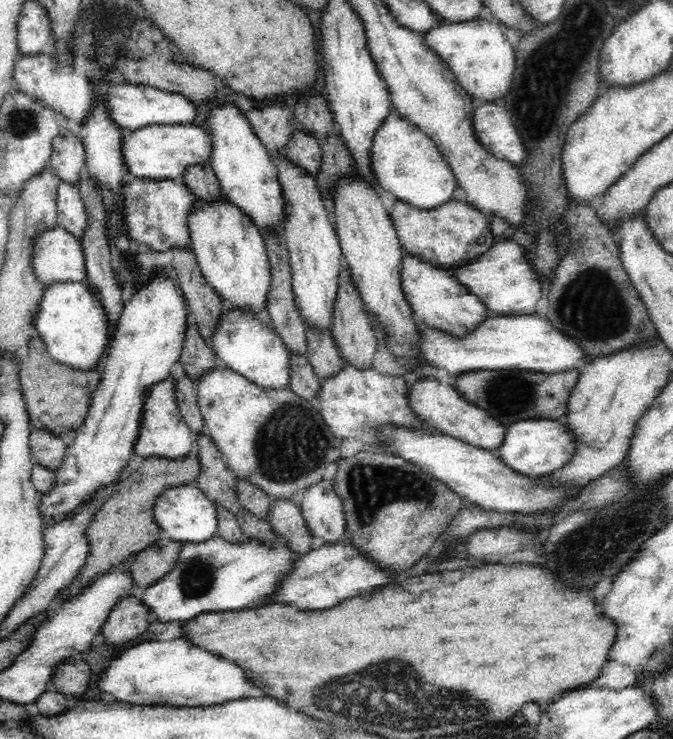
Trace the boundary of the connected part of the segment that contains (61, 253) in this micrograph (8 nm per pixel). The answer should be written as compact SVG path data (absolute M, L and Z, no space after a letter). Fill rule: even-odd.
M61 226L34 240L33 271L45 286L85 281L85 251L81 240Z

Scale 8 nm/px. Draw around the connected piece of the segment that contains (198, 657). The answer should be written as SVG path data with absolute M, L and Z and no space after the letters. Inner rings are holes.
M186 638L170 642L142 642L118 652L112 664L104 670L97 682L100 690L114 695L116 701L142 705L163 705L170 707L217 706L220 703L250 698L250 682L246 682L244 670L238 670L232 662L226 662L222 656L214 656Z

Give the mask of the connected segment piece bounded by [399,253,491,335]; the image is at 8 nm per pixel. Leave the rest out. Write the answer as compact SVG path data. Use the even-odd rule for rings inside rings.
M412 254L403 255L399 282L403 296L410 303L414 321L422 322L422 326L438 327L448 333L463 335L468 329L491 316L478 297L458 284L451 269L440 269Z

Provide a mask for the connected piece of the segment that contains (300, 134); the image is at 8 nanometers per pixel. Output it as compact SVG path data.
M297 128L287 142L285 154L309 174L317 175L320 172L322 165L321 143L313 133L303 130L303 128Z

